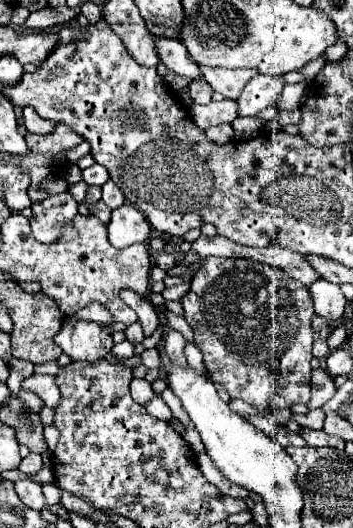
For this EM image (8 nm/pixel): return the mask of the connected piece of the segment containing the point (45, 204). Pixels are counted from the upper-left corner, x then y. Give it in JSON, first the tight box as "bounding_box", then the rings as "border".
{"bounding_box":[31,192,79,244],"border":[[[69,192],[47,196],[43,202],[31,204],[33,236],[43,244],[51,244],[61,236],[63,226],[75,218],[75,214],[79,212],[77,208],[79,204]]]}

